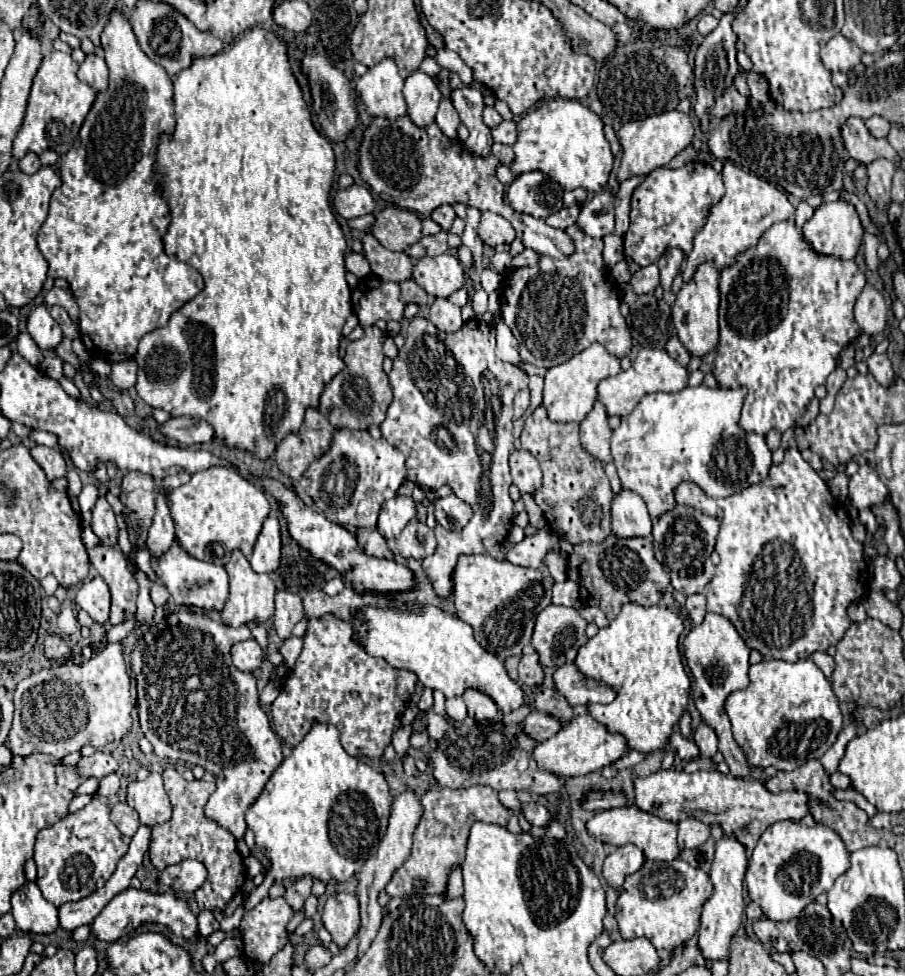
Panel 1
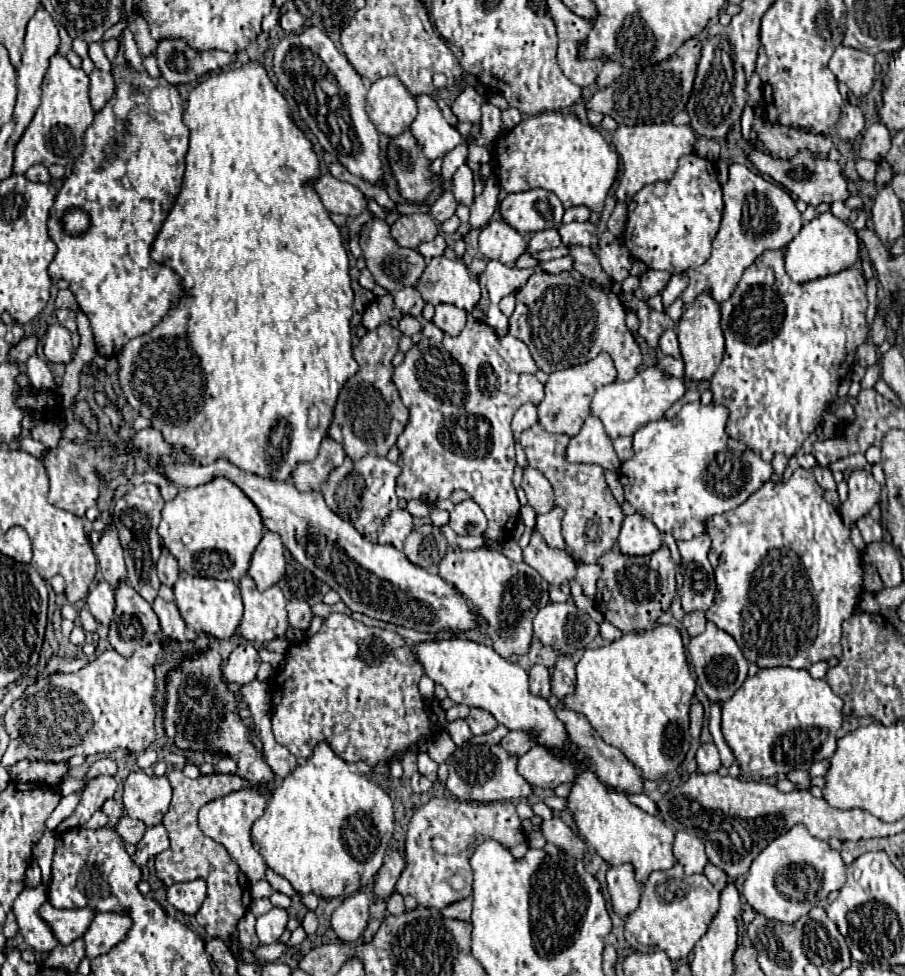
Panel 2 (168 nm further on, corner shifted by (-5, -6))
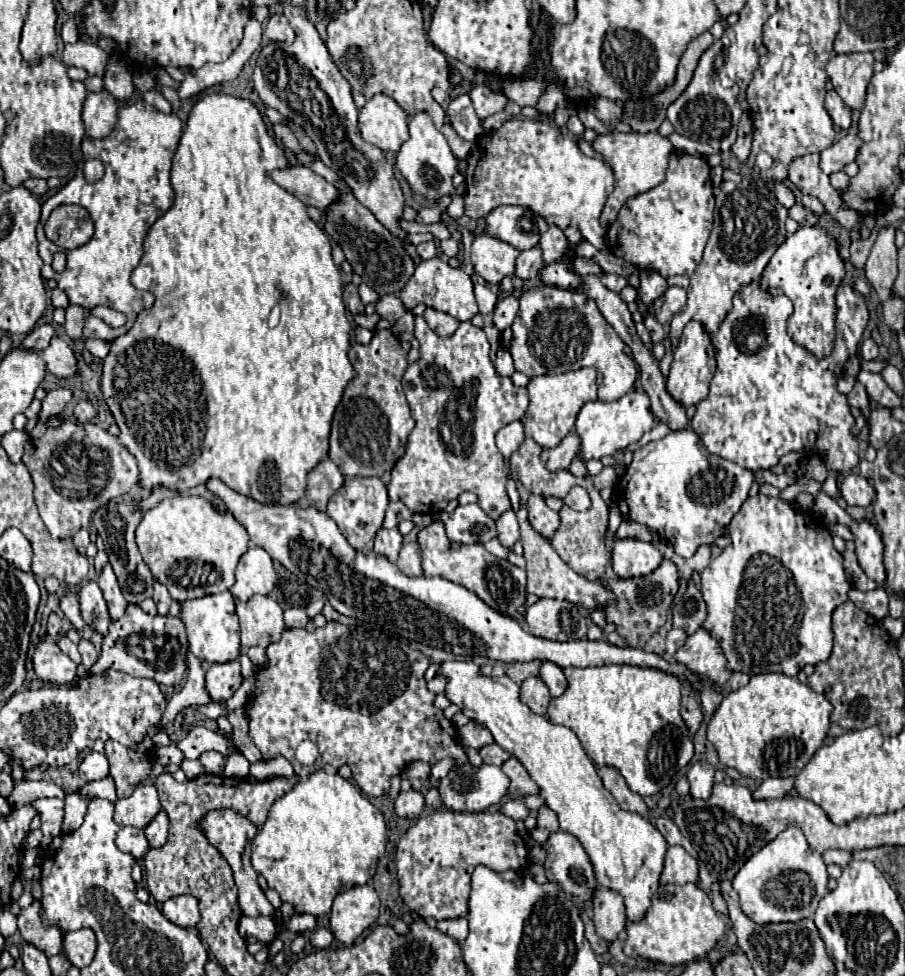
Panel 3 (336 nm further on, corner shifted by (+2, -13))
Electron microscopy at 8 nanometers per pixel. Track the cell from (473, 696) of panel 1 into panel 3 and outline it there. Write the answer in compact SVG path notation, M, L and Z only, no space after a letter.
M468 721L460 729L460 739L462 739L462 743L466 747L472 747L472 749L482 749L484 745L490 745L494 741L492 733L484 725L480 725L476 721Z

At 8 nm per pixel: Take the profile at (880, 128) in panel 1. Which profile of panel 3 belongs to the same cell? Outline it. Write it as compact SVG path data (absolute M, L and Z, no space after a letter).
M846 135L838 143L830 145L824 153L820 153L820 167L826 167L826 173L840 171L846 163L856 159L856 153L860 149L860 139L856 135Z

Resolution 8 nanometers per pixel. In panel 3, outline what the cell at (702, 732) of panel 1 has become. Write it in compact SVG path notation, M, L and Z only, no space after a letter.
M702 761L694 763L688 771L688 781L690 781L690 795L694 799L708 799L712 795L714 785L714 767Z

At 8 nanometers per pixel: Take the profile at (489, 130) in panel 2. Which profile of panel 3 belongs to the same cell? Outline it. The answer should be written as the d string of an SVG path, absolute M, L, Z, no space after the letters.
M478 83L472 87L470 99L472 99L474 109L476 109L480 119L486 119L498 111L504 111L506 103L508 103L508 97L504 93L494 91L492 87L488 87L484 83Z

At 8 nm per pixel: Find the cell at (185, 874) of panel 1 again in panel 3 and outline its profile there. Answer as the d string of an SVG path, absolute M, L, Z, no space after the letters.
M178 895L164 901L162 911L172 923L180 927L194 927L200 921L198 901L192 895Z

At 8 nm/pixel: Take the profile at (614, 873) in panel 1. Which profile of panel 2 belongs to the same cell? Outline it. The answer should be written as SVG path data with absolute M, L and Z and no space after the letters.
M619 864L611 866L607 872L607 890L611 896L613 910L625 918L629 916L637 906L641 898L643 884L635 878L633 864Z

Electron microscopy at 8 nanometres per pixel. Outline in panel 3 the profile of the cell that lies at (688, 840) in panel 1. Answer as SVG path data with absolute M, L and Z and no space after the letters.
M680 845L668 847L660 883L662 885L666 885L666 883L684 885L690 881L698 881L698 861L694 857L690 857L684 851L684 847L680 847Z

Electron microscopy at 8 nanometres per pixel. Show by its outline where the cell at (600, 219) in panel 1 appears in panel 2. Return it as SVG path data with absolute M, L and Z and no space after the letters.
M571 222L563 224L559 228L559 234L563 238L563 244L579 244L579 246L597 246L601 242L601 234L597 230L597 224L587 222Z

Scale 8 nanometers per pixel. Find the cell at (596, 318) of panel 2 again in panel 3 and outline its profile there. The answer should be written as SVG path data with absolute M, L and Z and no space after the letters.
M544 285L532 287L520 295L520 309L510 329L514 367L528 377L560 375L580 367L594 367L598 372L597 396L600 401L616 401L634 387L638 363L622 351L624 341L586 293L568 293Z

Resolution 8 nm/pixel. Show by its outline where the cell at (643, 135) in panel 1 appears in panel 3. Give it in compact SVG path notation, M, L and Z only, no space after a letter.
M612 133L612 135L598 135L592 141L592 149L604 157L604 161L612 167L614 175L616 175L616 187L612 191L612 195L608 197L602 215L600 215L600 225L608 227L610 223L616 221L620 207L624 205L626 199L644 193L652 187L656 187L658 183L664 181L666 177L666 167L668 167L668 157L672 153L672 145L666 137L658 135L658 133Z

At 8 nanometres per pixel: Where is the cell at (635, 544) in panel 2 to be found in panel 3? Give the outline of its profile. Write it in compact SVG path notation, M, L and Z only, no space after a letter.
M616 539L612 547L612 571L620 579L646 577L662 559L662 553L652 543L636 539Z

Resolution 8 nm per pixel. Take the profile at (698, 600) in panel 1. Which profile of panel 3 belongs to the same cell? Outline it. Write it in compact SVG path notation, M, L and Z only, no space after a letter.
M670 629L668 635L666 635L666 659L670 659L676 649L680 649L686 641L686 633L680 631L680 629Z

